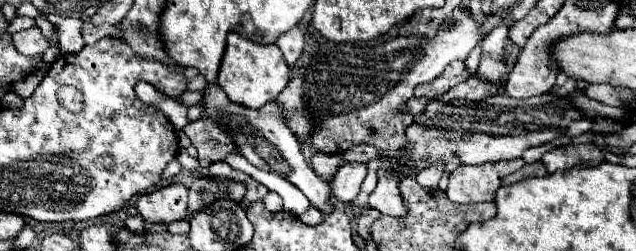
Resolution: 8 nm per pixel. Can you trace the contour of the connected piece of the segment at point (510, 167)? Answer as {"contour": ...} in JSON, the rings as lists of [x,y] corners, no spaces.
{"contour":[[[501,160],[481,166],[459,166],[449,174],[447,198],[457,204],[489,202],[495,198],[501,180],[517,172],[523,164],[523,160]]]}

